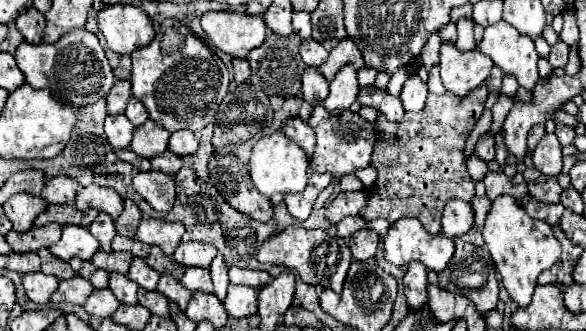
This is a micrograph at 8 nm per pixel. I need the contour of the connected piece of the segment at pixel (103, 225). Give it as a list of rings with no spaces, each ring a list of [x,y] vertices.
[[[104,212],[98,214],[98,218],[90,224],[88,228],[98,240],[100,240],[100,246],[104,252],[110,252],[110,244],[112,244],[112,238],[116,236],[116,230],[114,230],[114,220],[108,218]]]

